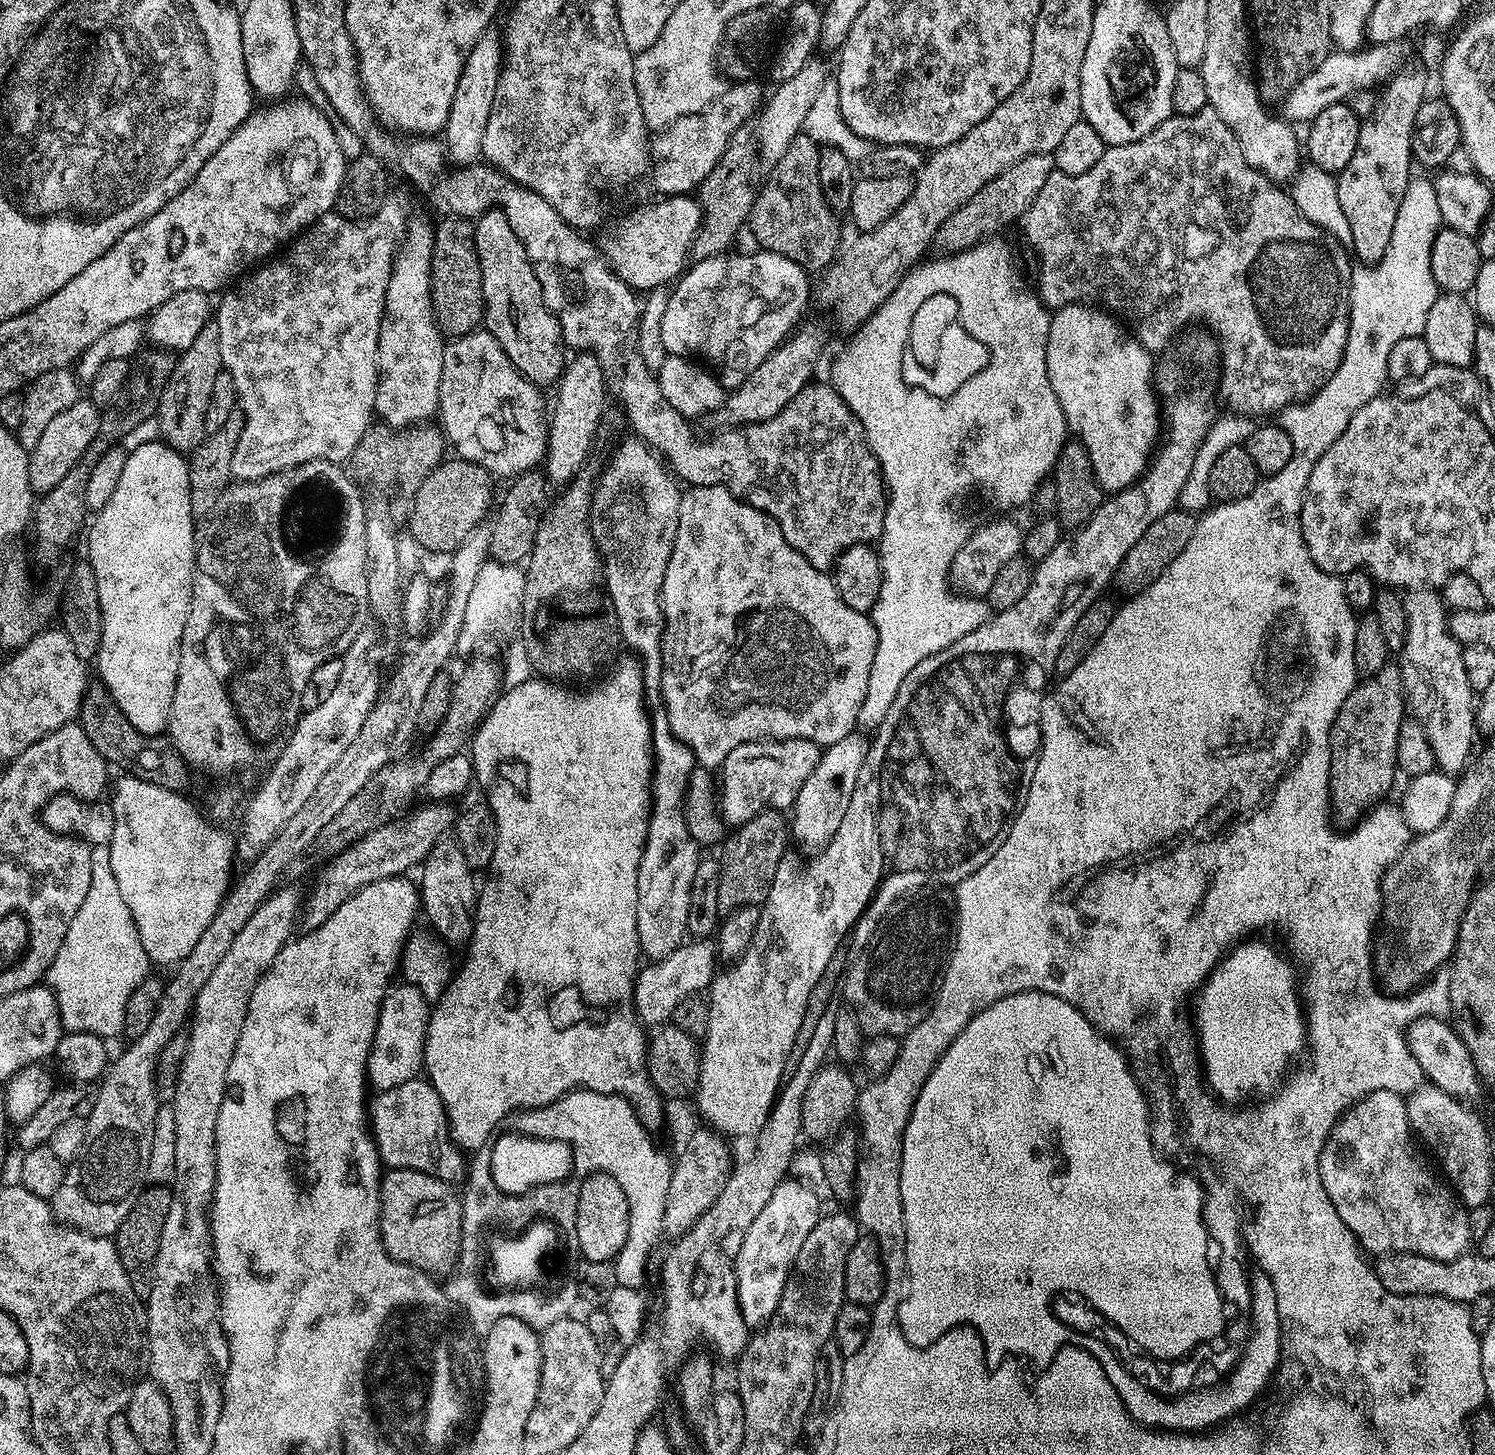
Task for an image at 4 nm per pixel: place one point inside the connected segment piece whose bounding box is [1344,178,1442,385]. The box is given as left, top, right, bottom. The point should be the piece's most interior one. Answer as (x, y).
(1389, 301)

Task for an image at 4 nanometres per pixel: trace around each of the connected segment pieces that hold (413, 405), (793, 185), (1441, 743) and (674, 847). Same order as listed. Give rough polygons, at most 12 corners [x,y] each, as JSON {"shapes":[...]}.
{"shapes":[[[407,243],[386,286],[376,410],[393,430],[440,407],[446,340],[432,245]],[[801,134],[767,169],[747,227],[809,274],[840,228],[810,184]],[[1443,595],[1404,596],[1406,704],[1436,768],[1469,767],[1476,704]],[[654,760],[638,866],[638,938],[668,958],[689,935],[701,845],[684,821],[693,763]]]}

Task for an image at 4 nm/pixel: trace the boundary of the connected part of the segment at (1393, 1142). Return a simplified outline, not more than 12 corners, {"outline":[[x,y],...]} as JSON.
{"outline":[[1408,1102],[1344,1113],[1322,1186],[1365,1253],[1457,1260],[1469,1209],[1412,1152]]}

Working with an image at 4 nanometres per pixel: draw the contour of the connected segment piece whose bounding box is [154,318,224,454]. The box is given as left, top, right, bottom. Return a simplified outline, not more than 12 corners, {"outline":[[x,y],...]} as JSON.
{"outline":[[209,318],[171,365],[154,417],[181,454],[204,441],[223,366]]}

